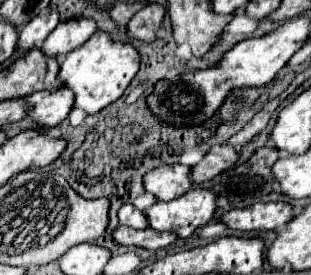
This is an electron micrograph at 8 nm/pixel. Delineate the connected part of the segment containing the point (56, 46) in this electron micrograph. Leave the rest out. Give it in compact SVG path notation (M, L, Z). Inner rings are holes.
M64 18L46 38L42 52L48 56L62 58L76 46L82 46L94 32L96 22L92 18Z

